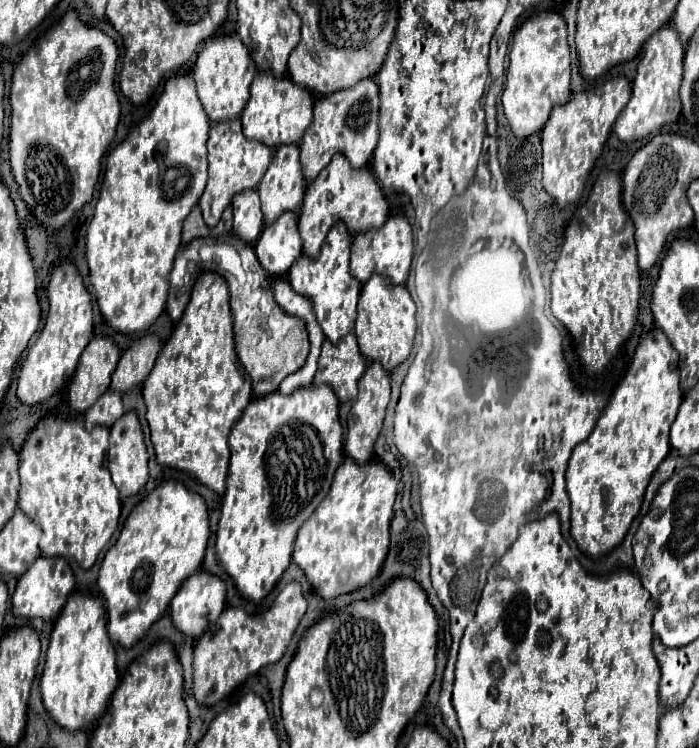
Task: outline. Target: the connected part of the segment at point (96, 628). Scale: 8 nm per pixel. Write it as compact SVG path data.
M73 592L73 598L65 604L65 610L61 610L61 618L57 618L49 640L47 662L41 676L45 710L69 732L91 730L97 718L105 714L117 684L119 674L115 666L115 648L105 634L103 602L95 596Z

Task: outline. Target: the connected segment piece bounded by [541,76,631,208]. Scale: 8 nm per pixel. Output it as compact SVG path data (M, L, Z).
M617 76L599 90L575 92L565 106L555 106L545 128L541 130L542 186L561 206L577 202L585 190L587 176L599 160L611 128L631 98L631 84L625 76Z

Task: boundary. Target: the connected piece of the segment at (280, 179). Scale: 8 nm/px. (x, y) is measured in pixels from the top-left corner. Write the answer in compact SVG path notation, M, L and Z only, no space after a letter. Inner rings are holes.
M281 146L281 150L275 150L271 166L257 188L265 224L273 224L283 212L299 210L305 188L307 180L299 166L299 146Z

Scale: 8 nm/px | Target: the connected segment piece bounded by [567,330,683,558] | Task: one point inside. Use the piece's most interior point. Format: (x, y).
(608, 474)

